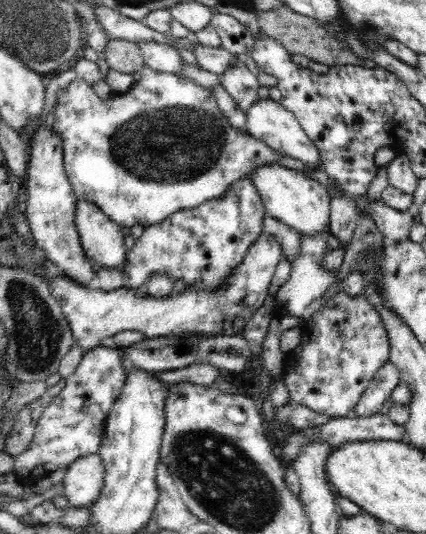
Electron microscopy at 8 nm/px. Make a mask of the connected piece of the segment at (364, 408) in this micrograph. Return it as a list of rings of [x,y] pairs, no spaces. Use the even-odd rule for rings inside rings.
[[[390,361],[382,365],[354,407],[354,415],[369,417],[377,414],[381,405],[390,397],[392,389],[398,384],[399,380],[399,372]]]

